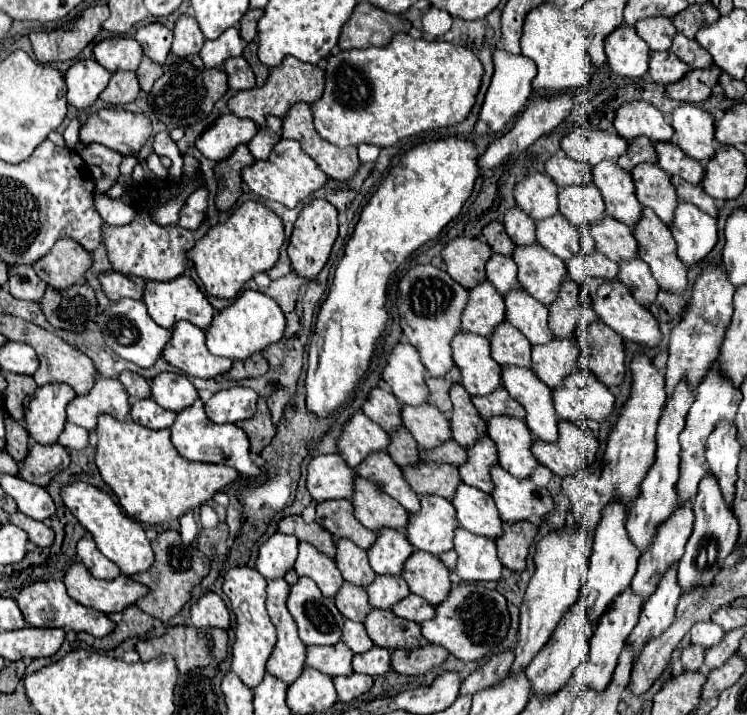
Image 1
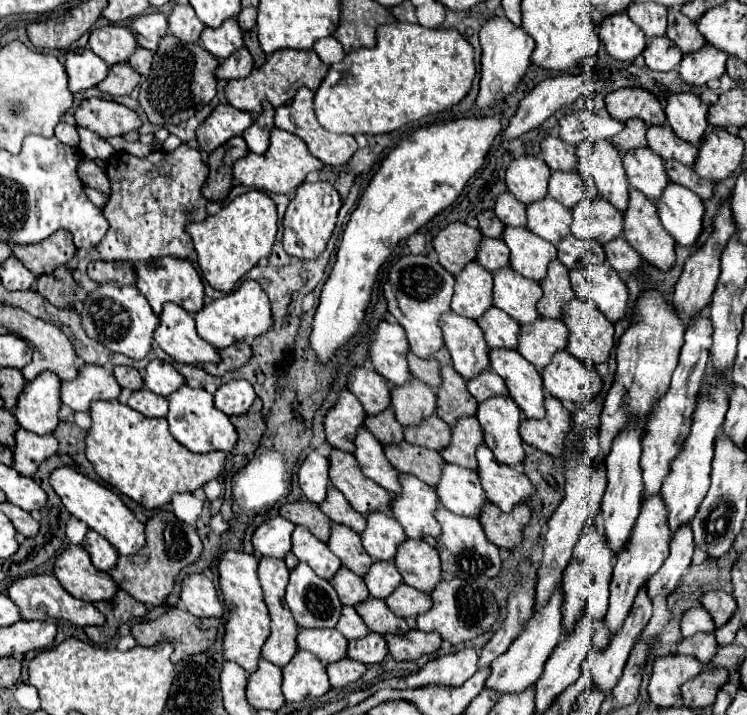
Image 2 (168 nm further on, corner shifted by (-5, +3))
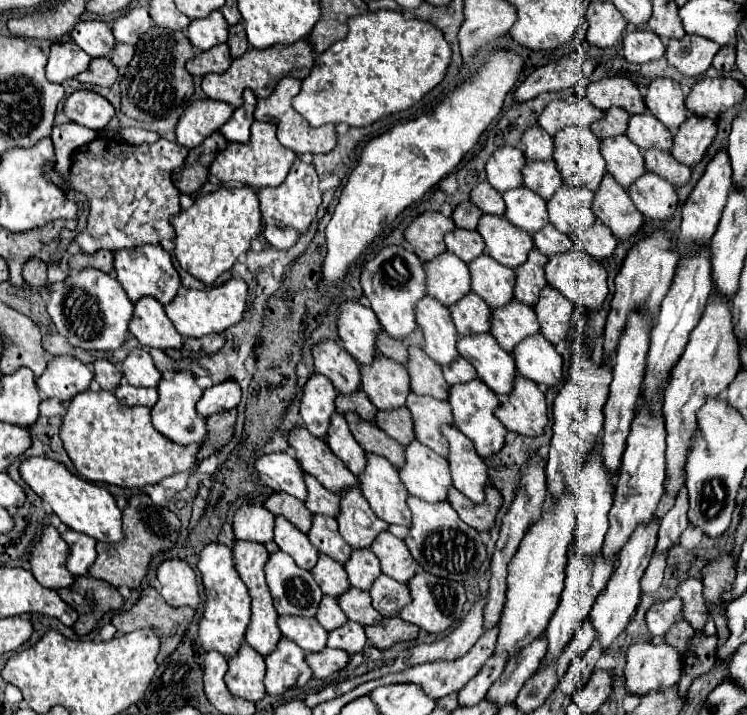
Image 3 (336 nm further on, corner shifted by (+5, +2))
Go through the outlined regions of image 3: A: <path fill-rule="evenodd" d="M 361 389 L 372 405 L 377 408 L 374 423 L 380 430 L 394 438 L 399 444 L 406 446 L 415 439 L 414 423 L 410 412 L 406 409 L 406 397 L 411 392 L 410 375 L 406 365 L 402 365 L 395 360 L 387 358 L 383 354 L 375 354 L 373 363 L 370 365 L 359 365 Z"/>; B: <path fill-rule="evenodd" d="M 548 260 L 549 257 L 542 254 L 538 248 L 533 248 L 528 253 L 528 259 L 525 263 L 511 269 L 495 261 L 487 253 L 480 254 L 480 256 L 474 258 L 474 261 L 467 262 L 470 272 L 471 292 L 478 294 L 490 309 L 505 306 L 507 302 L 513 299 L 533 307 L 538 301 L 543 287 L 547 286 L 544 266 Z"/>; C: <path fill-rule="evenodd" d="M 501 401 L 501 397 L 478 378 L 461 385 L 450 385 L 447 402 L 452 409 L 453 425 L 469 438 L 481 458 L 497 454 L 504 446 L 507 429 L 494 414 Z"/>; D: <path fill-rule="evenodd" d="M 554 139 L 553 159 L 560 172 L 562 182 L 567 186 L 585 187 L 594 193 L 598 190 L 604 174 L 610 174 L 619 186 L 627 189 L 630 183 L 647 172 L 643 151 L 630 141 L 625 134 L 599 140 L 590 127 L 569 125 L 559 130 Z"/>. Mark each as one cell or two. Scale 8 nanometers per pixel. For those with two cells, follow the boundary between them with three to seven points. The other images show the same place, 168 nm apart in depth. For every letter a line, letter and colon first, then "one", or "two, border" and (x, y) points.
A: two, border (404, 407), (390, 409), (377, 409)
B: two, border (514, 269), (512, 290), (514, 298)
C: one
D: two, border (601, 141), (599, 143), (599, 153), (605, 162), (607, 172)

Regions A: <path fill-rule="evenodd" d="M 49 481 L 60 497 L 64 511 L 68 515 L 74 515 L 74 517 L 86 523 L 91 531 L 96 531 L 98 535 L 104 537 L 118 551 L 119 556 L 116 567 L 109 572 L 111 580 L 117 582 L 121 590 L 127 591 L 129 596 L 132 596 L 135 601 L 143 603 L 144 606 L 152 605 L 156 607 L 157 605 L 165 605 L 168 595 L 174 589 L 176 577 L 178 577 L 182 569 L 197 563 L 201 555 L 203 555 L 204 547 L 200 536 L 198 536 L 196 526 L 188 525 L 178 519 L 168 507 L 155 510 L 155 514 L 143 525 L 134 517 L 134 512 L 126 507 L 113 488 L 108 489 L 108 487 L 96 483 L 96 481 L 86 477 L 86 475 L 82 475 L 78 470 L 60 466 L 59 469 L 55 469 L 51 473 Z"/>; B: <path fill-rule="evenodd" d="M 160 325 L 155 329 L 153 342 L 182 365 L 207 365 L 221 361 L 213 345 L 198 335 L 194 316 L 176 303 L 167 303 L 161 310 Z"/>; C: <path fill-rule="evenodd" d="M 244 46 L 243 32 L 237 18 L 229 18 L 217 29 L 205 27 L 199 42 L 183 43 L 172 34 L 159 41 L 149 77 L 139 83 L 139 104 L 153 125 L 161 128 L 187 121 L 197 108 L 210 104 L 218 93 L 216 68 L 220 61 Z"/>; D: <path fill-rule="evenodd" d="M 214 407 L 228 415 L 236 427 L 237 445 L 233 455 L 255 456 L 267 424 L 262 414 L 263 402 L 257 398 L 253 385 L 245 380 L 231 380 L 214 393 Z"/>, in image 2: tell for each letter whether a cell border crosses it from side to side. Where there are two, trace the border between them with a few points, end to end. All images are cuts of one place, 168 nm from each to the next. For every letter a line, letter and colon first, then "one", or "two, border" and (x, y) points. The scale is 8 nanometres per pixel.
A: two, border (145, 525), (145, 543), (143, 546), (132, 554), (119, 555)
B: one
C: two, border (200, 41), (209, 52), (219, 61)
D: two, border (256, 397), (247, 411), (232, 415), (229, 418)

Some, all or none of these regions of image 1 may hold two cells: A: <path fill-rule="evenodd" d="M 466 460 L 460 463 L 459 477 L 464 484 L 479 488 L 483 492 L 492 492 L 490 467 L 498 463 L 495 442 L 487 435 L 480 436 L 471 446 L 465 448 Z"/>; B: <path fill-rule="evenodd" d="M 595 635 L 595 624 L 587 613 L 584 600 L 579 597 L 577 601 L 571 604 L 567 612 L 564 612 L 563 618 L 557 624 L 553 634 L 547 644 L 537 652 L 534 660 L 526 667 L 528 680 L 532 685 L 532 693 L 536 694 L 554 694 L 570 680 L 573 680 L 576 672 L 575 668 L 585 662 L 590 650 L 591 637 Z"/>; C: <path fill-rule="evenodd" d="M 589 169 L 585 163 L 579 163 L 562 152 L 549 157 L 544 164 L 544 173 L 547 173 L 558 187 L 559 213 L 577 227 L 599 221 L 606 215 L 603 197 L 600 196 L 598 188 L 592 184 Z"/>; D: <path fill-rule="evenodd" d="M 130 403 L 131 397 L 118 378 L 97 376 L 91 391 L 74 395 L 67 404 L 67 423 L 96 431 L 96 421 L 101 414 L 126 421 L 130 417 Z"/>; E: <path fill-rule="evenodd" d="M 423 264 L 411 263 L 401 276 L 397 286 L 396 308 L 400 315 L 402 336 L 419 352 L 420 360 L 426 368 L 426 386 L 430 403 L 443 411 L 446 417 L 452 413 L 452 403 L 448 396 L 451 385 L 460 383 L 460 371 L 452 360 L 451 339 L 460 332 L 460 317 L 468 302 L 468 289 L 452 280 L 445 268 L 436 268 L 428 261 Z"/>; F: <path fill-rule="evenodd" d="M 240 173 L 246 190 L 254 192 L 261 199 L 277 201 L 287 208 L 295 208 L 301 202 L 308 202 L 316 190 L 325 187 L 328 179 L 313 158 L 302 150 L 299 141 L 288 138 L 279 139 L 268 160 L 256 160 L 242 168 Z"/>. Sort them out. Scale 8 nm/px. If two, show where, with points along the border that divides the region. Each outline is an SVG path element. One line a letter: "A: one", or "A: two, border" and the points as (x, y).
A: one
B: one
C: two, border (591, 183), (560, 185), (558, 187)
D: one
E: two, border (455, 367), (447, 373), (436, 377), (426, 375)
F: one

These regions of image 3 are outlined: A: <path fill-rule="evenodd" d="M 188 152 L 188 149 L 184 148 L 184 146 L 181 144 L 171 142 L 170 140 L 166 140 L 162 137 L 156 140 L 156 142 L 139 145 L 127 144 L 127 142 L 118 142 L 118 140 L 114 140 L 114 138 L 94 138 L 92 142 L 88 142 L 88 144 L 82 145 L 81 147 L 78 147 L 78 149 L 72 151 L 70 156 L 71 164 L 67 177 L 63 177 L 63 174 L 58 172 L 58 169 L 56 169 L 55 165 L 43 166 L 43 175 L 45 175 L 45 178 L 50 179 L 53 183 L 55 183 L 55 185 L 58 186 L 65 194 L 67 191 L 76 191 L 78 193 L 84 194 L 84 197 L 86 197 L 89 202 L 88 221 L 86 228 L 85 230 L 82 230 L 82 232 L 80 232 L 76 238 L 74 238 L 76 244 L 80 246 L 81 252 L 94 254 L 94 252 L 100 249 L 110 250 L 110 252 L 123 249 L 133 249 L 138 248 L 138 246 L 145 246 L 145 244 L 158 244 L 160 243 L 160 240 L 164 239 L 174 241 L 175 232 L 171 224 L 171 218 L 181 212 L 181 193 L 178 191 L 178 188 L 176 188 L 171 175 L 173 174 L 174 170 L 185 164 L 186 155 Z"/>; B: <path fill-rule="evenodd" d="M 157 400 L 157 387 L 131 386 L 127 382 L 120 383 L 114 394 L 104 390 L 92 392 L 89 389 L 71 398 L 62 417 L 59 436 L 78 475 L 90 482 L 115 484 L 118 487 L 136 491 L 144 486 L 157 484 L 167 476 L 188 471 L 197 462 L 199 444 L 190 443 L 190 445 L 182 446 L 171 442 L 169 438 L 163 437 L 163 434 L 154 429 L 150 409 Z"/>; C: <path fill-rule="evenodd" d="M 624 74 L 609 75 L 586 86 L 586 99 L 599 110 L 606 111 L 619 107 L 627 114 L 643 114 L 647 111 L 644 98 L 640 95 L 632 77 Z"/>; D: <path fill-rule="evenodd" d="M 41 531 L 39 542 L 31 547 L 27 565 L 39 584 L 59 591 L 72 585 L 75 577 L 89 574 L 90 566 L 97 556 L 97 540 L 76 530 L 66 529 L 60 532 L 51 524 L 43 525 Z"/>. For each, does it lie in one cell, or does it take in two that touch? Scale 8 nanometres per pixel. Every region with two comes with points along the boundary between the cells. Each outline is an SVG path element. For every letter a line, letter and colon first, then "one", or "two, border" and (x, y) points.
A: one
B: two, border (114, 394), (125, 405), (145, 405), (149, 409)
C: one
D: two, border (60, 532), (68, 548), (65, 568), (74, 577)

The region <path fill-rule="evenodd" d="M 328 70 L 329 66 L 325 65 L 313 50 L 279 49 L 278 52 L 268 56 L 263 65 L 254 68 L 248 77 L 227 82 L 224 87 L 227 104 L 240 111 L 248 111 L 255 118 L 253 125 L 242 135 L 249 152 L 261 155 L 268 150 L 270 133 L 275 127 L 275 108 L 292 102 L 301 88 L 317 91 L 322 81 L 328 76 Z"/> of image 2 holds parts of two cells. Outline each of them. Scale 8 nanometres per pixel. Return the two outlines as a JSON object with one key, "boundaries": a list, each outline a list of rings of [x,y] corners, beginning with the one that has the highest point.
{"boundaries":[[[[279,49],[278,52],[268,56],[263,65],[254,68],[248,77],[228,81],[224,87],[224,94],[228,100],[227,104],[240,111],[248,111],[253,118],[257,118],[263,111],[264,101],[269,101],[272,107],[278,108],[292,102],[301,88],[317,91],[322,81],[328,76],[328,70],[329,66],[325,65],[313,50]]],[[[264,101],[262,108],[262,113],[255,118],[253,125],[242,135],[242,138],[246,140],[249,152],[258,155],[265,153],[270,146],[270,133],[275,127],[274,117],[276,116],[275,108],[269,101]]]]}

